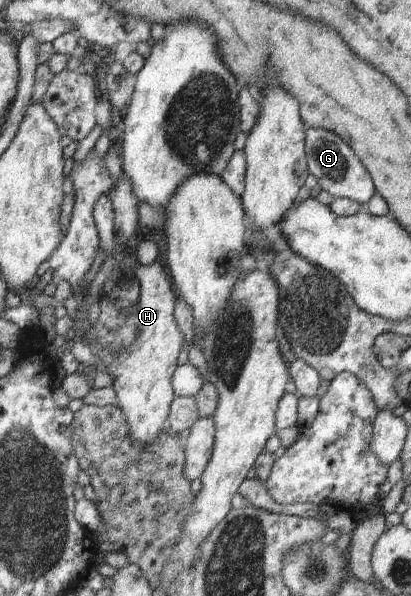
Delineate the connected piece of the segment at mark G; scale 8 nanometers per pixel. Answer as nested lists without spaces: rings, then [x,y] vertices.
[[[306,127],[304,131],[305,153],[307,156],[308,173],[317,178],[317,181],[323,190],[334,198],[347,198],[360,203],[366,207],[369,199],[375,193],[373,181],[361,161],[344,141],[341,141],[335,133],[326,129]]]

